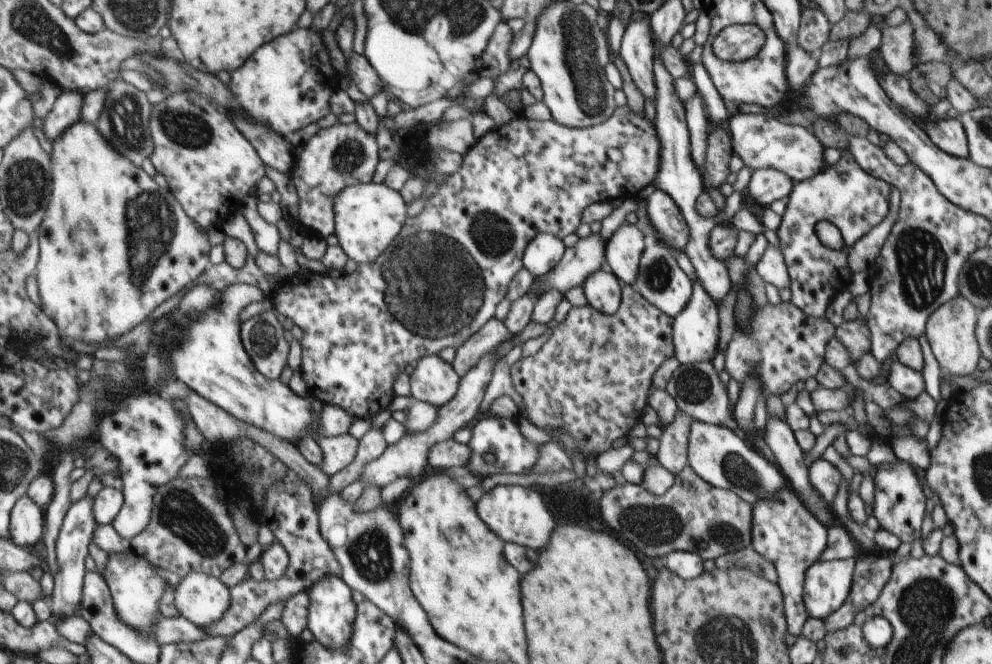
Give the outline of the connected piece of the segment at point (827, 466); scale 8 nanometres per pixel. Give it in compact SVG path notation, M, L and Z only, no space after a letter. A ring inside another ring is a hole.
M821 458L809 465L808 478L814 490L831 506L843 478L841 472L833 463Z

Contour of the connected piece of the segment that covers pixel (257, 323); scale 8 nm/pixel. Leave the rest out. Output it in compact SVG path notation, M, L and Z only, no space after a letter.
M264 311L242 322L242 341L255 367L273 381L287 366L290 345L274 311Z

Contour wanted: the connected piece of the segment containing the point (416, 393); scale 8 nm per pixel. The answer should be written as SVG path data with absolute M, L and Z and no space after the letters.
M439 355L422 357L414 366L410 379L411 394L416 401L440 408L457 393L461 376Z

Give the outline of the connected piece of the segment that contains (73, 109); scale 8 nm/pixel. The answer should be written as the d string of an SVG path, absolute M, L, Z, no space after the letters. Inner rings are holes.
M63 89L41 126L50 140L53 141L60 132L81 120L82 103L85 96L80 91Z

